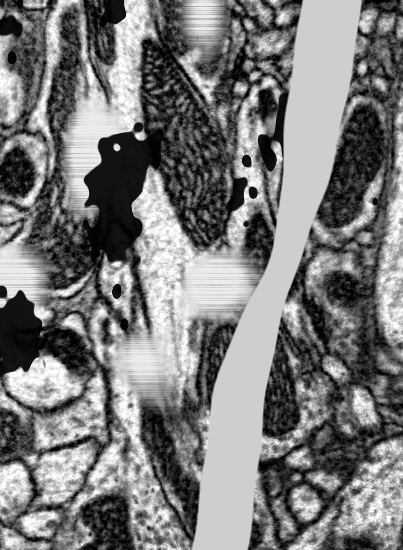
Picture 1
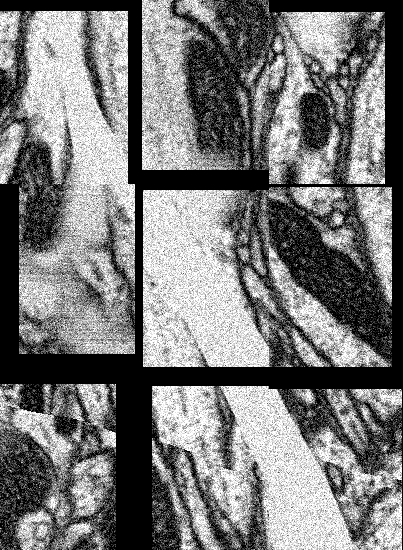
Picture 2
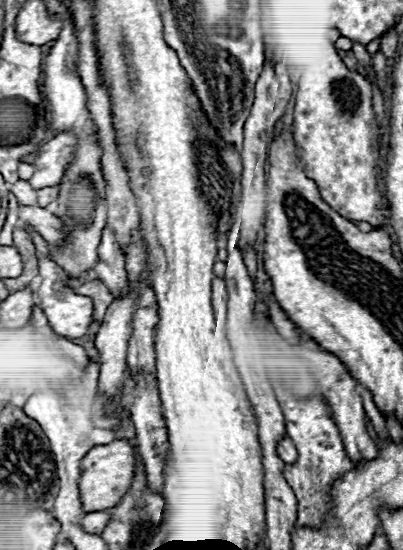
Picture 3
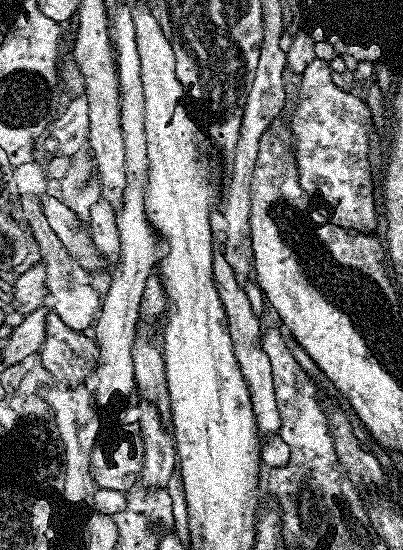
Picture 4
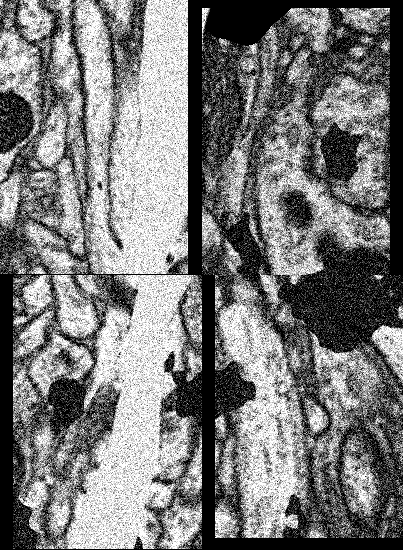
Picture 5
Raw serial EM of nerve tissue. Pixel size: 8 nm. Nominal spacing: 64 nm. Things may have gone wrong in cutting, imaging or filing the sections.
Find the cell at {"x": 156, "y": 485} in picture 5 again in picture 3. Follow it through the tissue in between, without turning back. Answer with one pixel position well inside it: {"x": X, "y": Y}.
{"x": 94, "y": 523}

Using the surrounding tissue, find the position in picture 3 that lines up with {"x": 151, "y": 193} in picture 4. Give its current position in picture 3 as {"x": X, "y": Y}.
{"x": 157, "y": 209}

